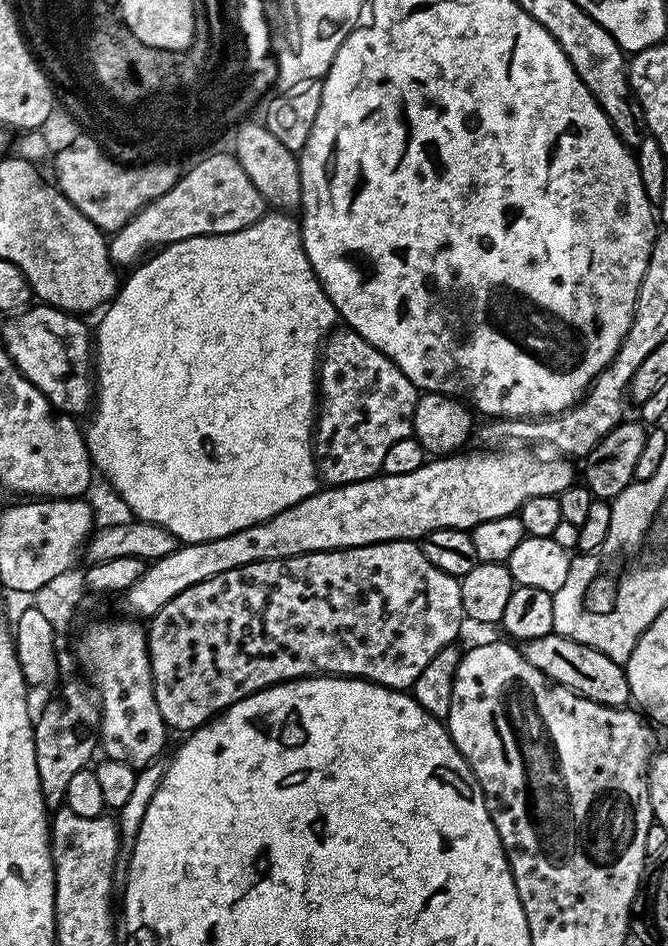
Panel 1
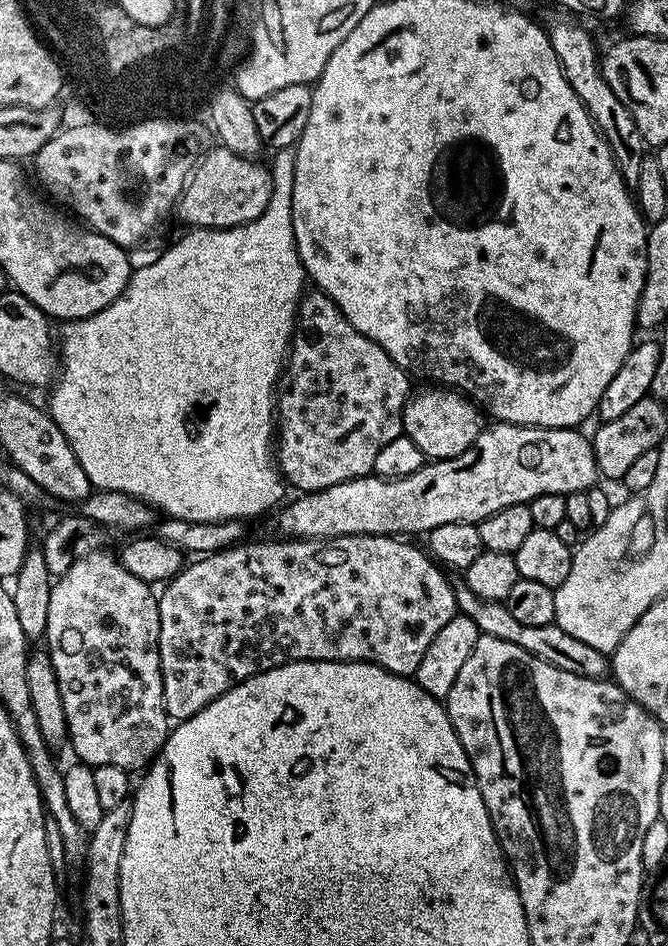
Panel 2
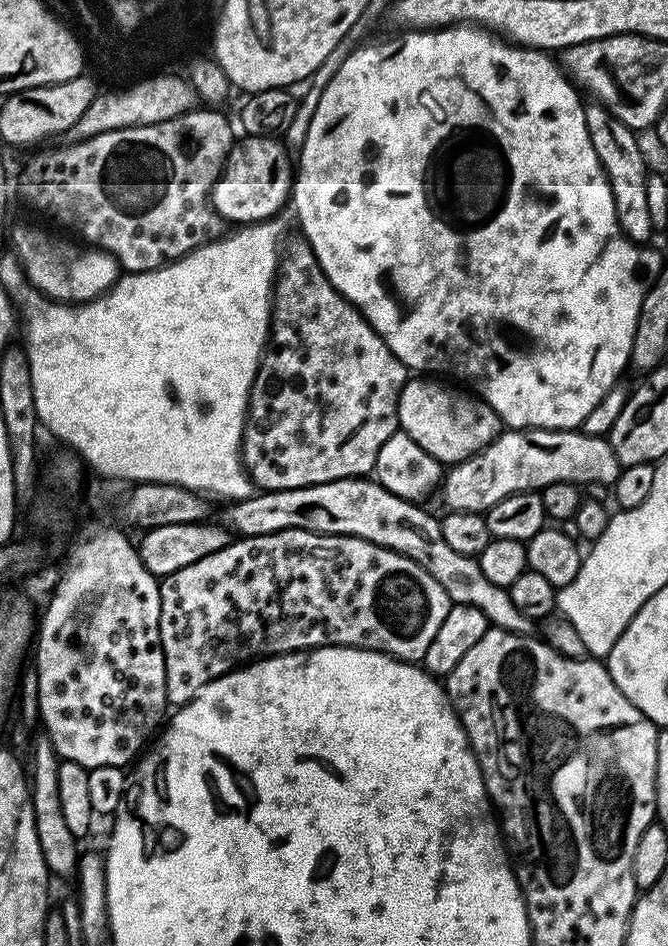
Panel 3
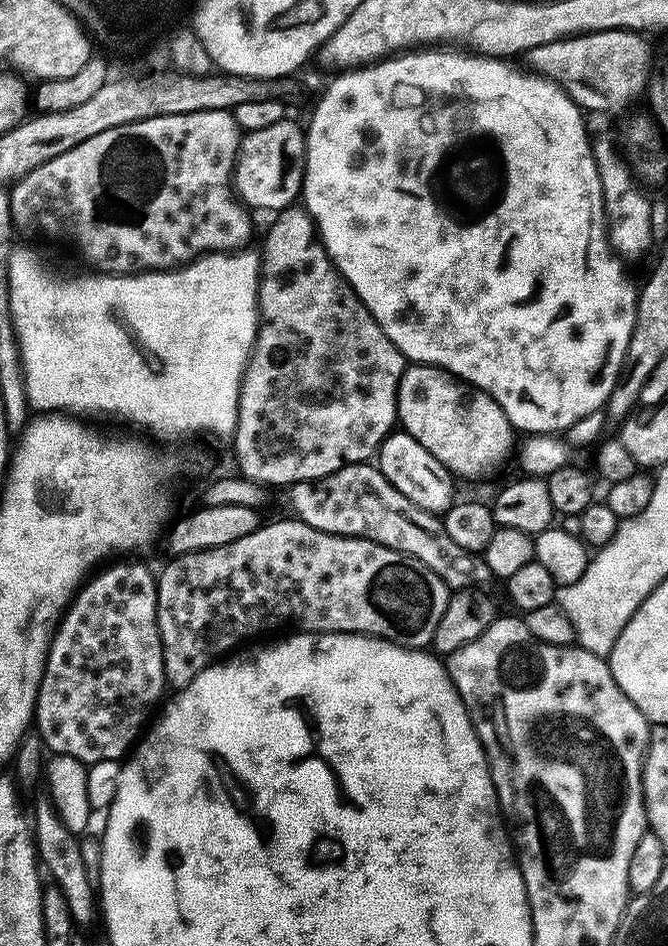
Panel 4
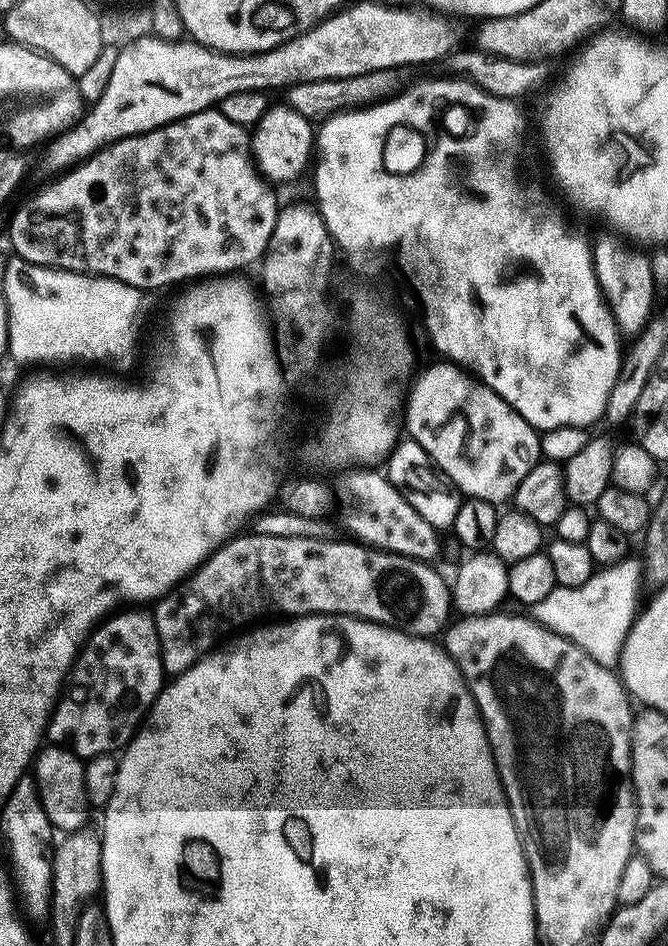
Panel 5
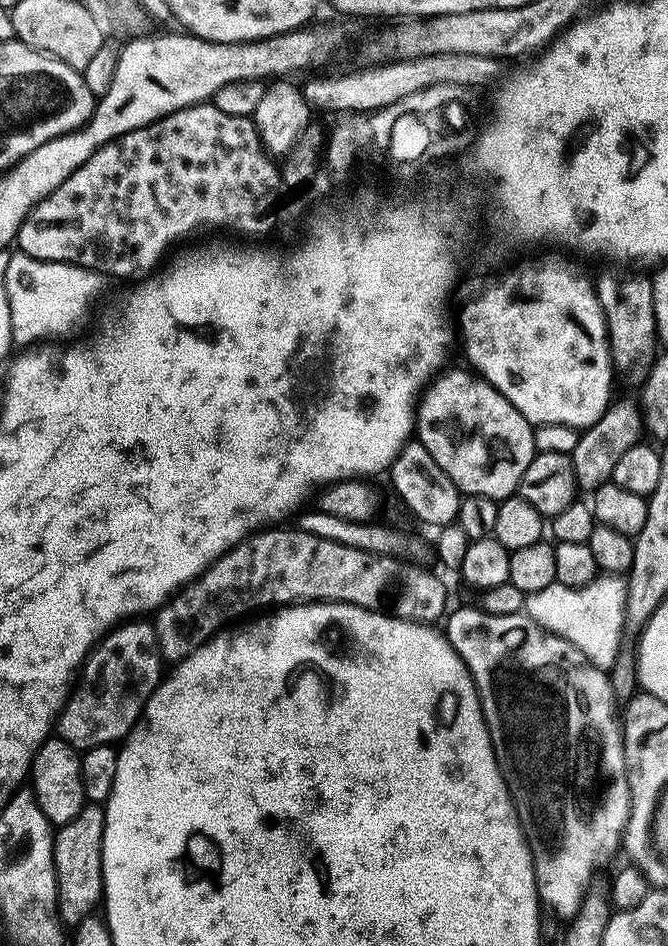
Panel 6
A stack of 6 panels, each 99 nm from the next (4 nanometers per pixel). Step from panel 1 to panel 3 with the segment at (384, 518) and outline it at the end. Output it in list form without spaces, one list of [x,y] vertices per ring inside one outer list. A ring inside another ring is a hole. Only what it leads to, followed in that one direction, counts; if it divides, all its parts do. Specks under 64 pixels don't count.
[[[530,428],[527,430],[504,430],[496,439],[489,442],[480,452],[472,457],[453,464],[443,473],[445,509],[454,512],[479,512],[481,514],[493,508],[502,498],[510,498],[510,494],[519,492],[539,492],[554,482],[570,482],[577,486],[594,483],[615,485],[620,477],[622,465],[614,454],[614,450],[603,436],[587,436],[583,430],[561,430],[558,428]]]

